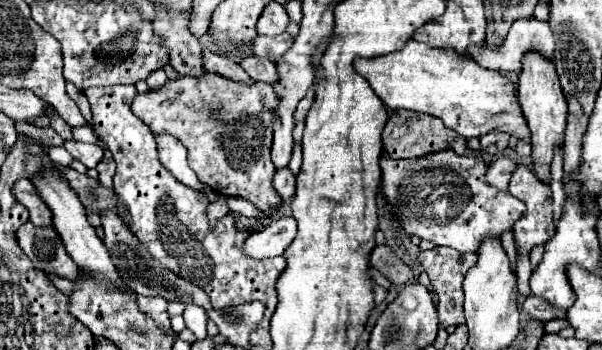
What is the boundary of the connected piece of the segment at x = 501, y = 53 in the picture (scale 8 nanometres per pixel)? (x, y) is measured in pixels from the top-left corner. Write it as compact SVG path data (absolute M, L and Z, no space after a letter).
M535 18L513 22L507 40L499 48L489 46L471 46L469 54L483 68L521 72L523 56L529 52L539 52L543 58L553 60L555 40L549 30L549 22L539 22Z

